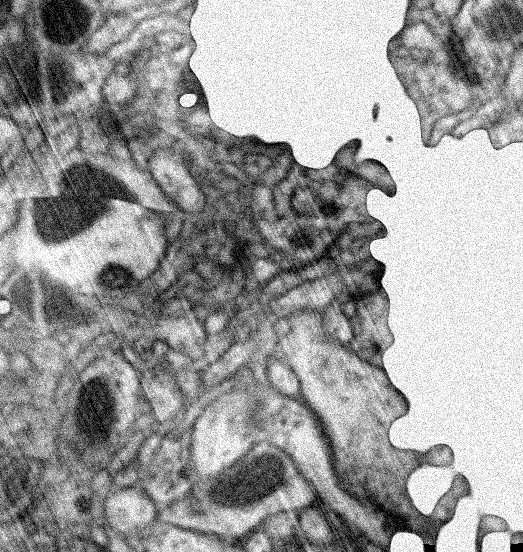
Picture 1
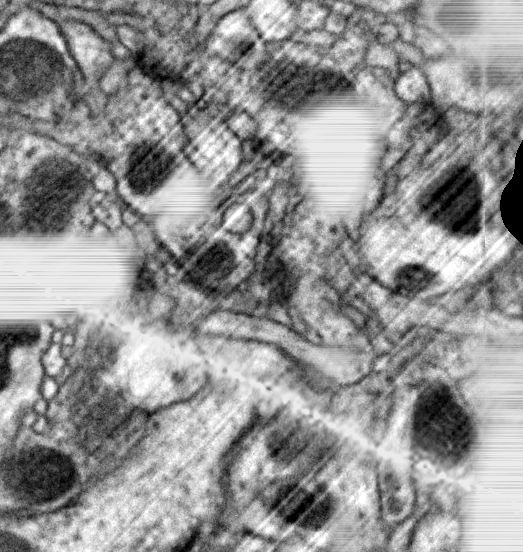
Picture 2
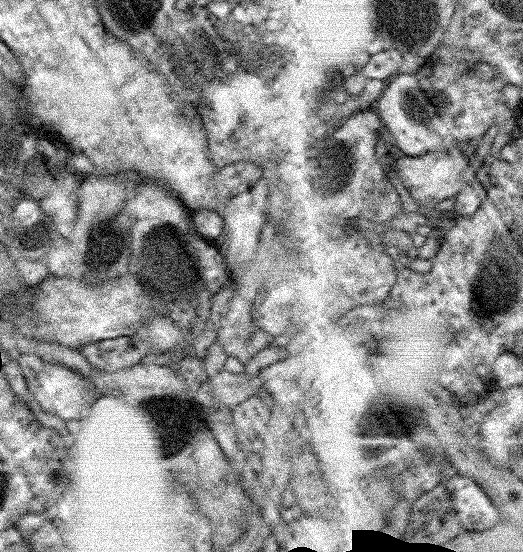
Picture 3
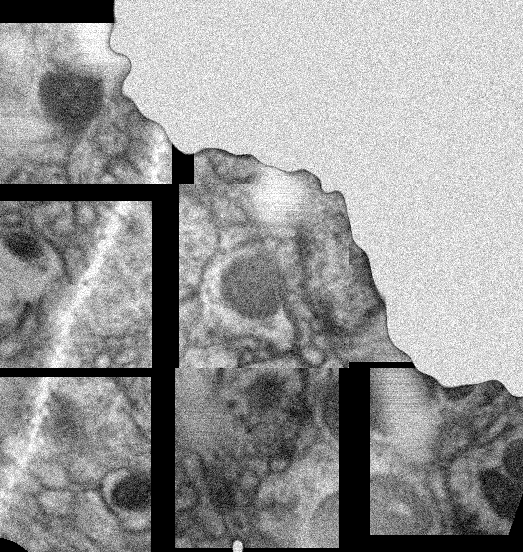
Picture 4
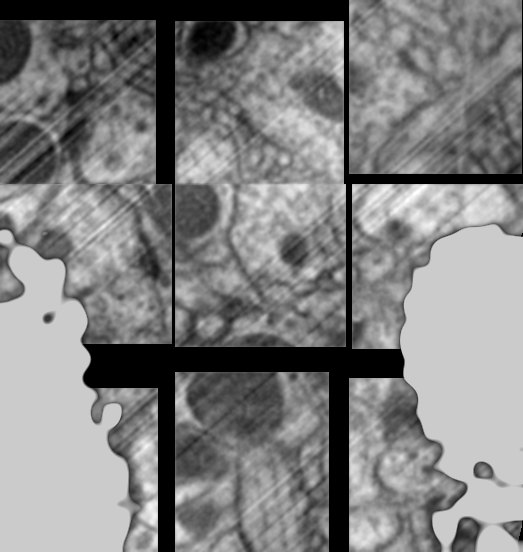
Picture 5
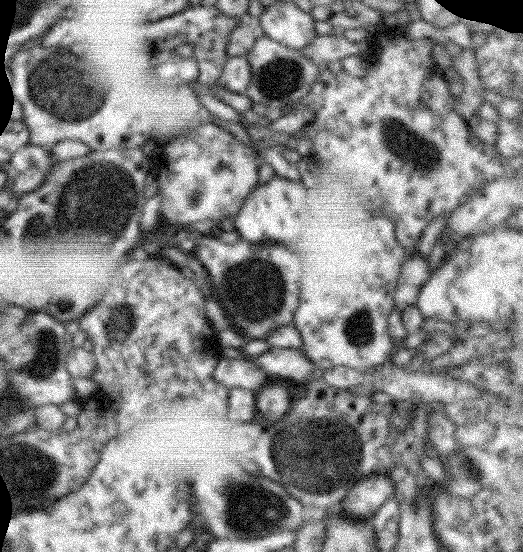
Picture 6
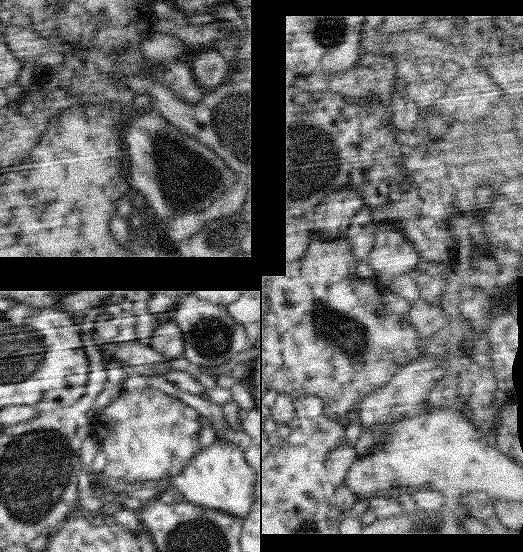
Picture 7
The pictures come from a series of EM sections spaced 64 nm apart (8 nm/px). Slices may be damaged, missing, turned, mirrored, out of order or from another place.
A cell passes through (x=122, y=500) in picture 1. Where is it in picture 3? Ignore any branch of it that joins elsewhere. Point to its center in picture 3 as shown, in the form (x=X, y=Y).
(x=65, y=395)

